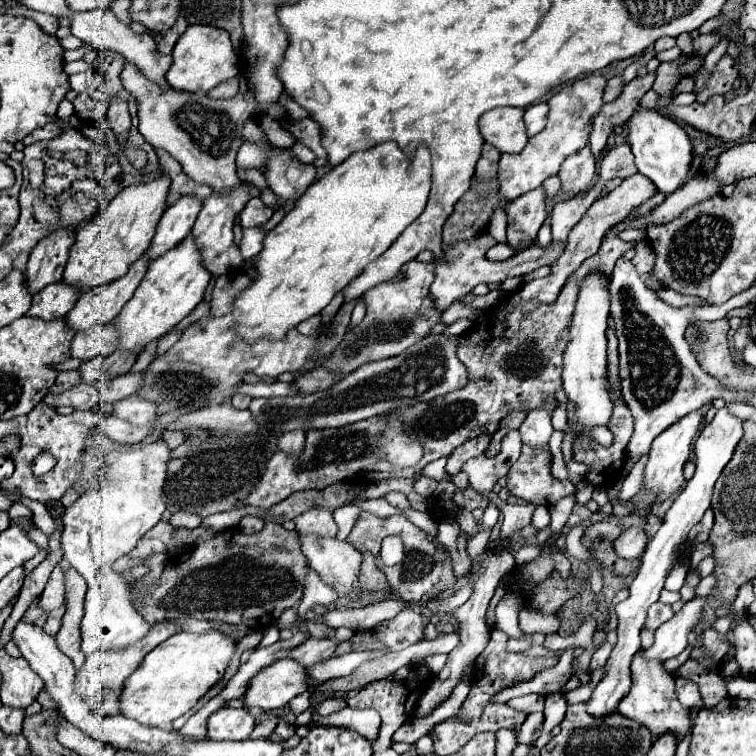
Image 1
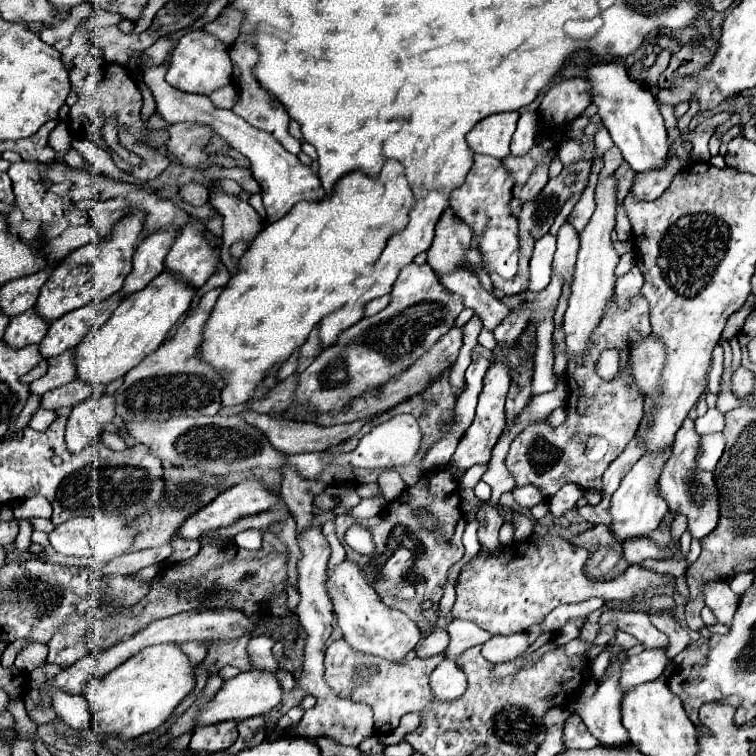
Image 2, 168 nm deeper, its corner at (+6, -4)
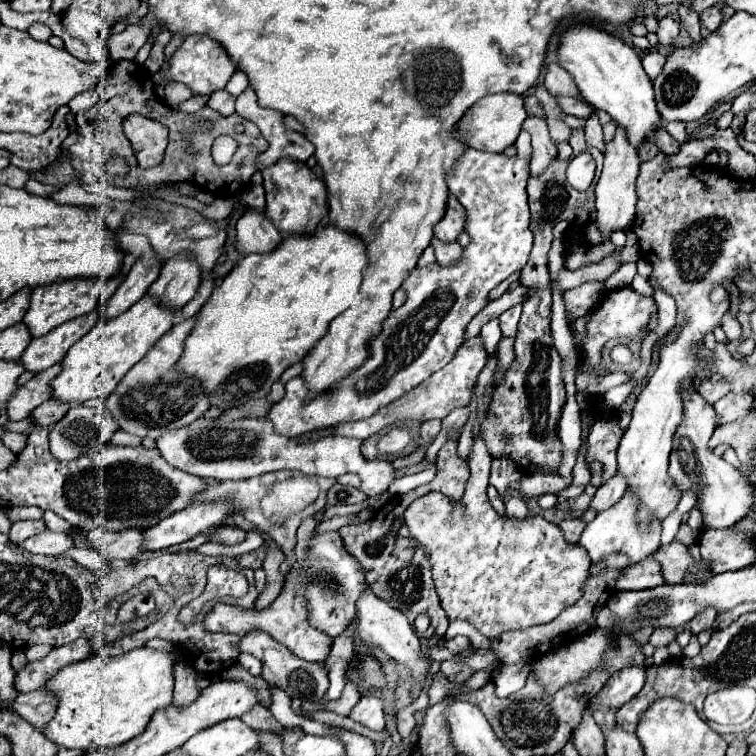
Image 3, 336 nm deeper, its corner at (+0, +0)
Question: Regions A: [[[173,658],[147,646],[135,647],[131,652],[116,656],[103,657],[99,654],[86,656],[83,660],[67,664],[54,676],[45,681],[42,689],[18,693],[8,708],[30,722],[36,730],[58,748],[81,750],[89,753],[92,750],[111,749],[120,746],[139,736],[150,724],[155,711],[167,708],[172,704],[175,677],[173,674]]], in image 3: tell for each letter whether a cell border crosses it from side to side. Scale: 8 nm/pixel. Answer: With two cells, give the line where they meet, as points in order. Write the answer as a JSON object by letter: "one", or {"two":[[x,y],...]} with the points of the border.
{"A":{"two":[[43,688],[51,694],[55,701],[55,710],[54,714],[40,729]]}}

